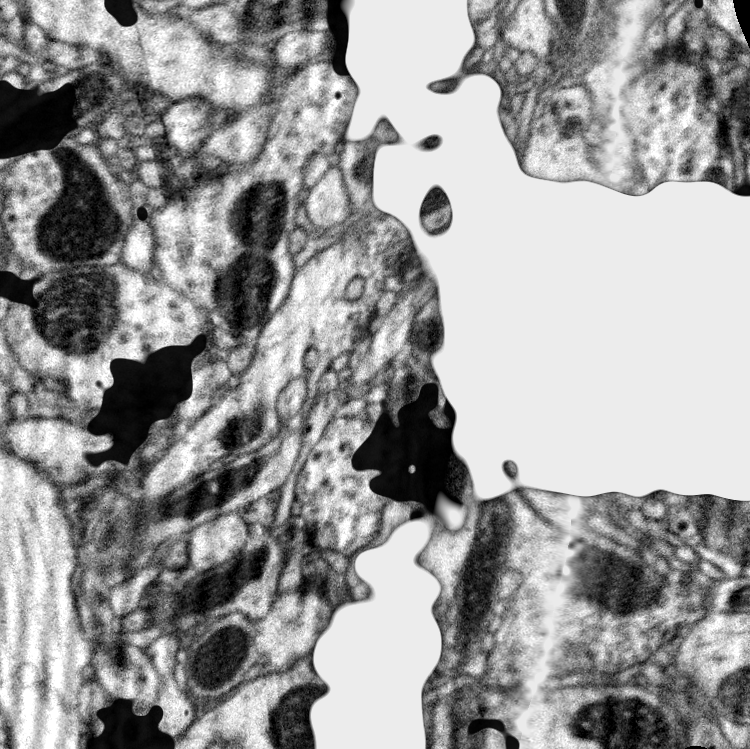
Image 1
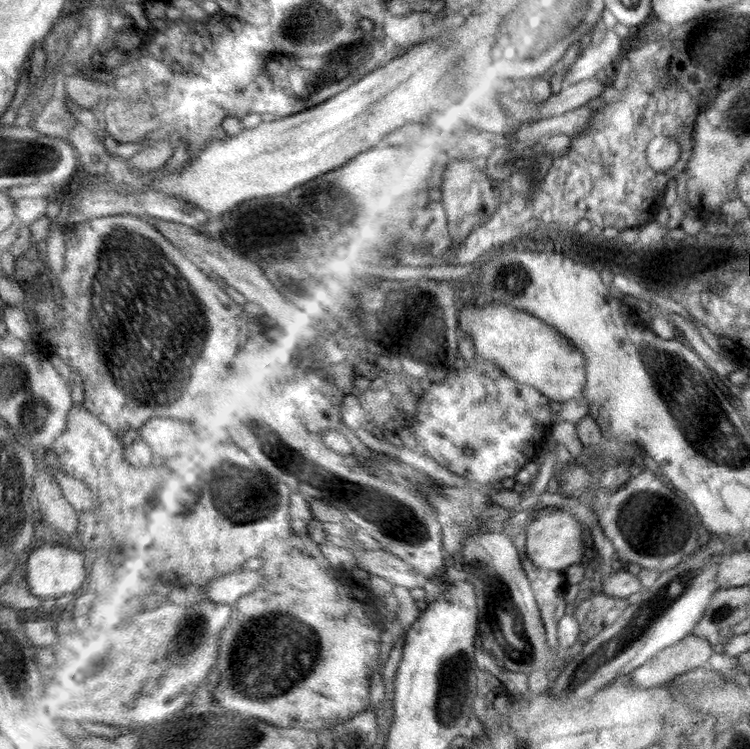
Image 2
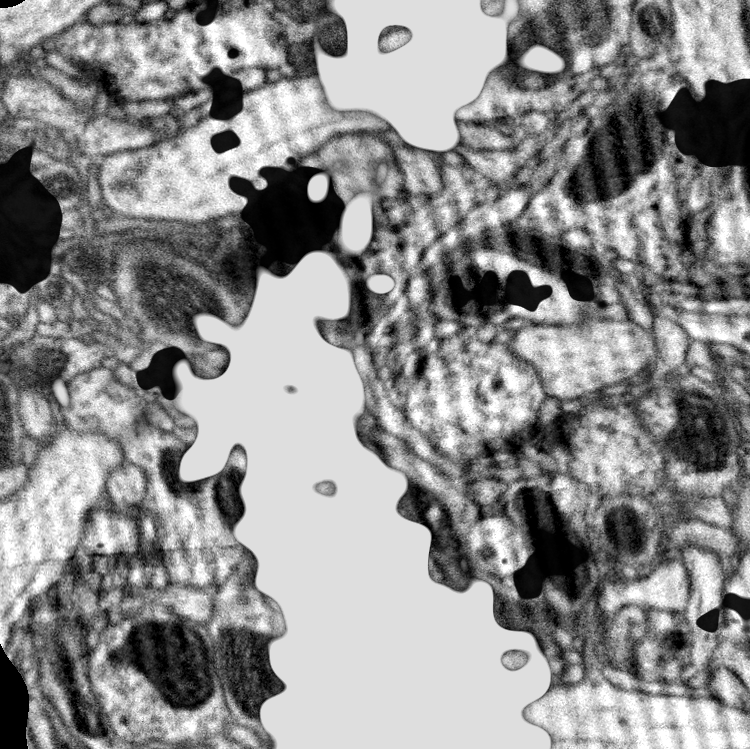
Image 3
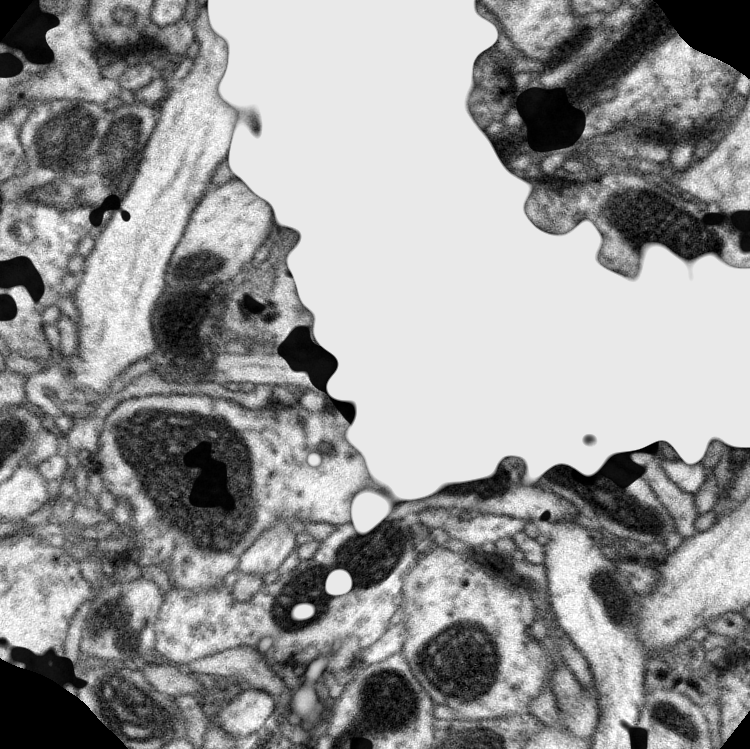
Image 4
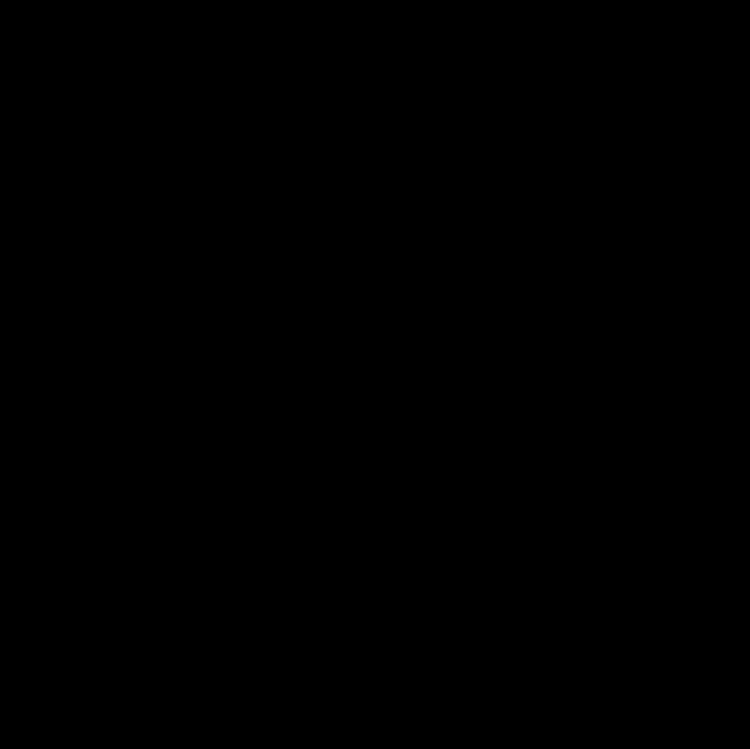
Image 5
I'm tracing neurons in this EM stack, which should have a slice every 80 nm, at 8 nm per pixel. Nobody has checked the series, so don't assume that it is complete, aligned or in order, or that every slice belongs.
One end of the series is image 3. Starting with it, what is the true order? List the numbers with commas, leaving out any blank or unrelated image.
3, 1, 4, 2

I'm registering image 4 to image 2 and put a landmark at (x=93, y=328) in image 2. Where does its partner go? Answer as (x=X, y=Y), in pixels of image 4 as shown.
(x=157, y=523)

